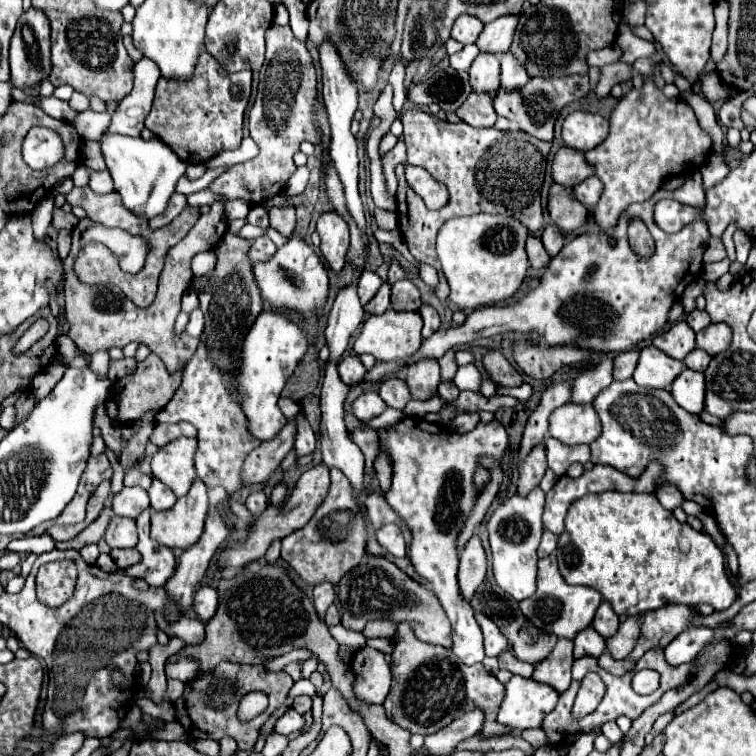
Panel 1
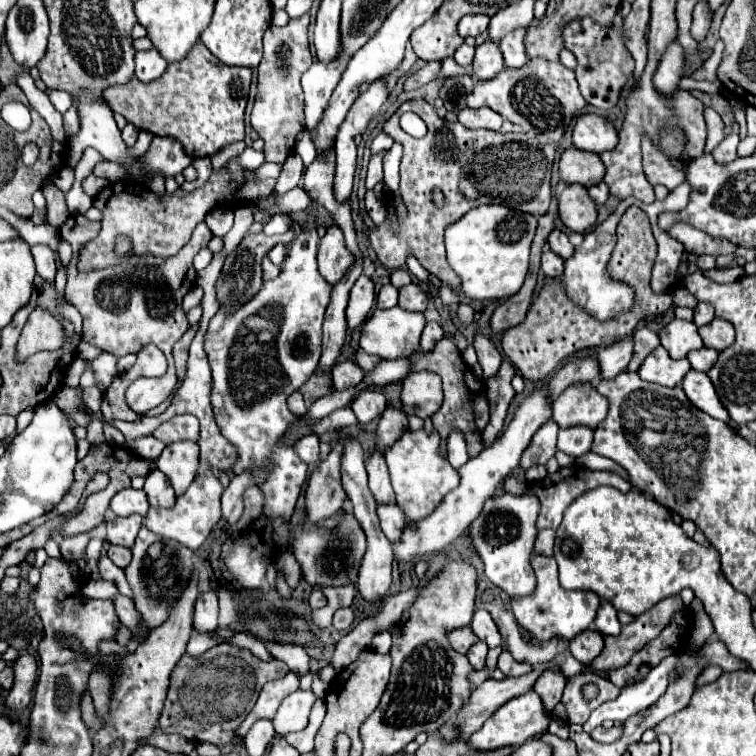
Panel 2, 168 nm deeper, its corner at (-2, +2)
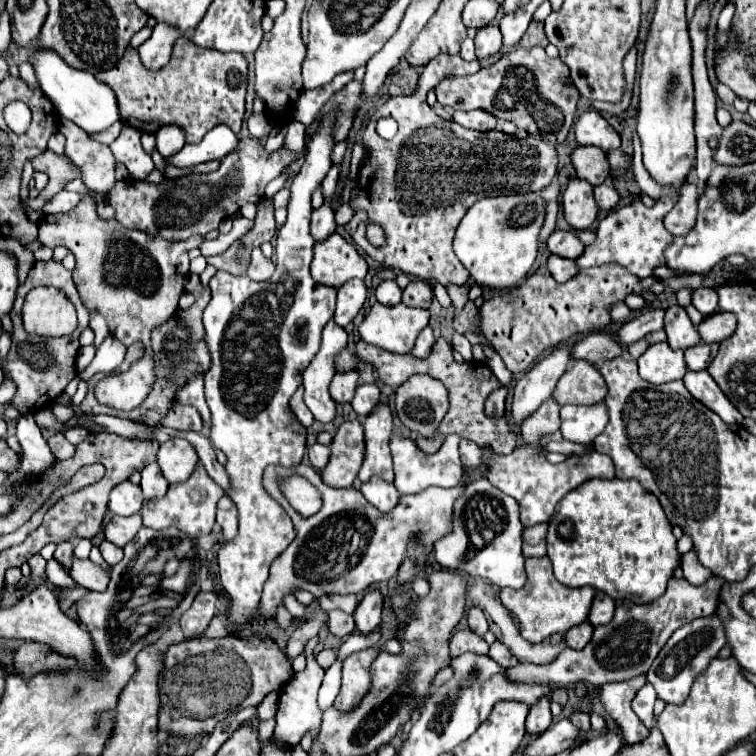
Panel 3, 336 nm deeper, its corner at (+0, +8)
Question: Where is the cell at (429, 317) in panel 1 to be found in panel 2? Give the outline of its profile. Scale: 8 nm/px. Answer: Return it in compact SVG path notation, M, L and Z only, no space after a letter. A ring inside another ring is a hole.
M426 323L424 331L422 331L422 339L420 339L420 349L422 349L424 353L432 351L434 345L436 345L442 337L444 337L444 333L442 333L442 327L440 327L438 323Z

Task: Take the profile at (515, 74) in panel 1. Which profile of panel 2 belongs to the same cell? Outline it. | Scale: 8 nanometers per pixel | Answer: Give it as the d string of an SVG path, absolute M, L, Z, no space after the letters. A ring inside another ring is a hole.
M520 27L518 31L512 31L510 35L506 35L502 41L500 41L500 49L504 53L504 63L506 67L512 67L512 69L518 69L522 67L528 57L526 57L526 49L524 49L524 35L526 35L526 29Z

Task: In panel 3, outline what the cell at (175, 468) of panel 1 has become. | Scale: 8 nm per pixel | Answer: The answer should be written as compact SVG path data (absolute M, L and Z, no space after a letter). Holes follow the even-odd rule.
M172 439L160 445L158 465L168 483L182 483L196 469L198 455L186 439Z

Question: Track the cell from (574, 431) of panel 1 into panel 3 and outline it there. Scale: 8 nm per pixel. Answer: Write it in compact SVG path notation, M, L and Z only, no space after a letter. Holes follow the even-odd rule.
M576 361L560 377L552 397L558 405L598 405L606 397L606 385L594 365Z

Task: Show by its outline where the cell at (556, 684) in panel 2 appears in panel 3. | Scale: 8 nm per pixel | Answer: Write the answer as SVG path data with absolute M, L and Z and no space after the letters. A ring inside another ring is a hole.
M548 695L540 697L540 701L536 705L530 707L528 719L526 719L526 731L532 735L538 735L542 731L546 731L552 723L552 713L550 713L550 699Z

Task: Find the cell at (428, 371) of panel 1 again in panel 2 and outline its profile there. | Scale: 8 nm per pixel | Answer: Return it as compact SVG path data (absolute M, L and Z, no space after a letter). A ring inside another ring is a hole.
M428 371L412 373L402 383L400 393L402 409L408 417L416 415L420 419L432 417L440 405L442 405L442 383L438 375L432 375Z

